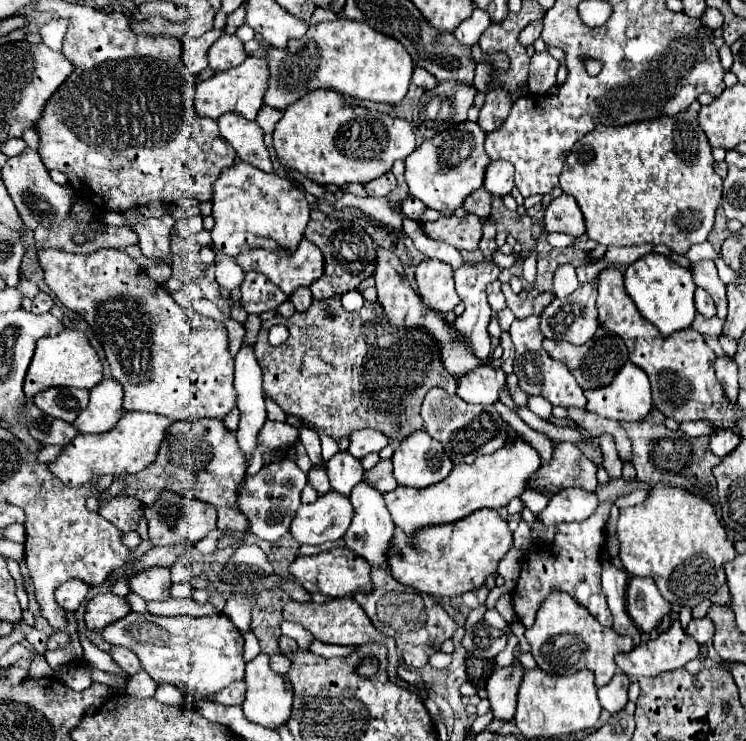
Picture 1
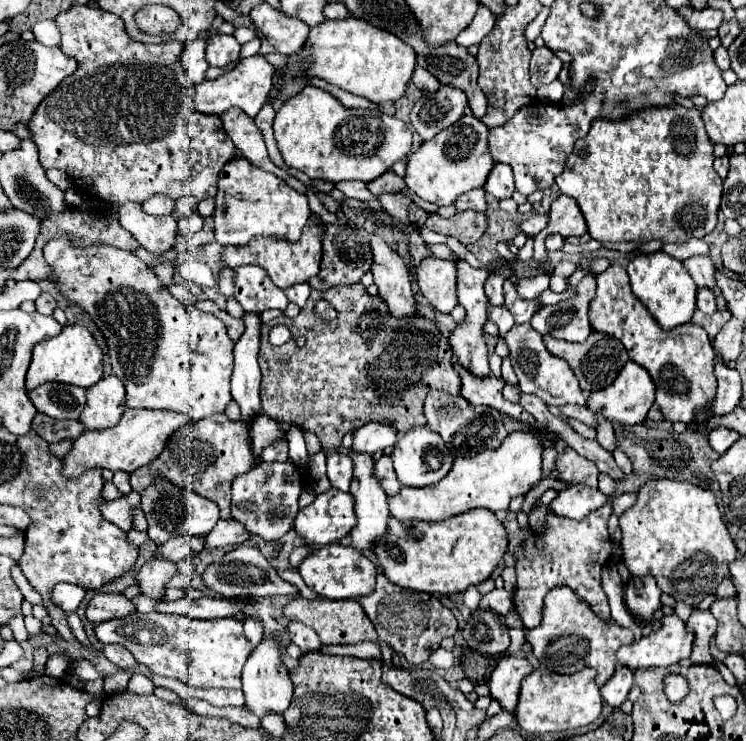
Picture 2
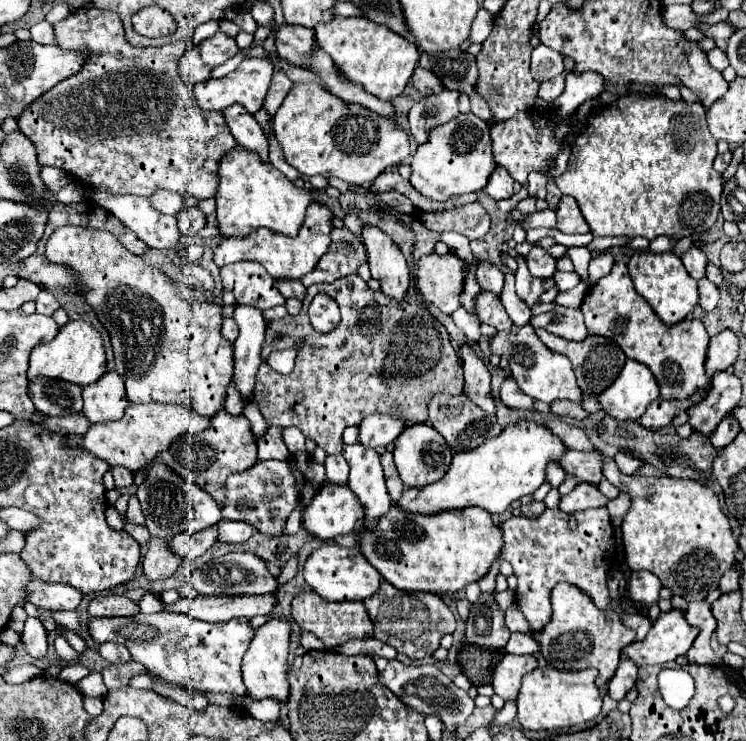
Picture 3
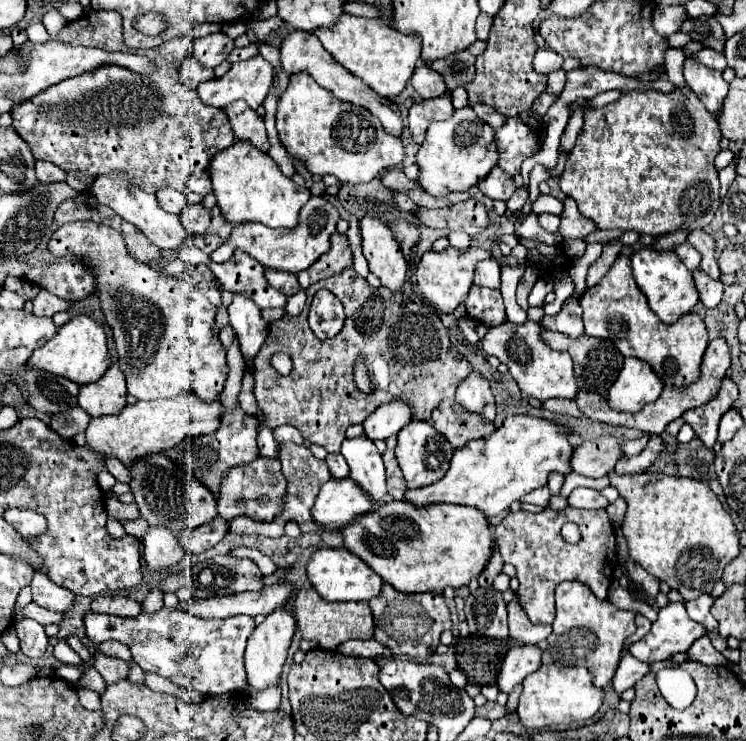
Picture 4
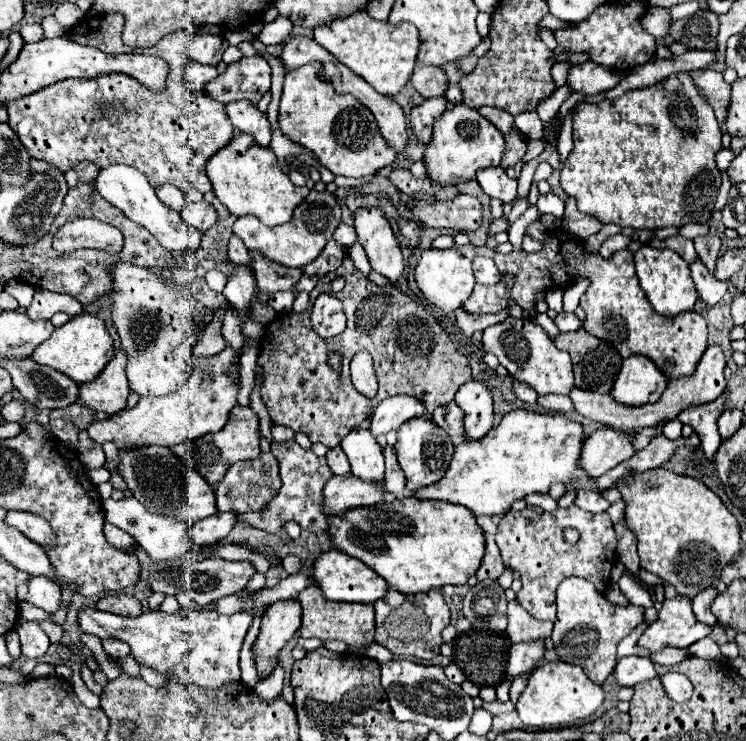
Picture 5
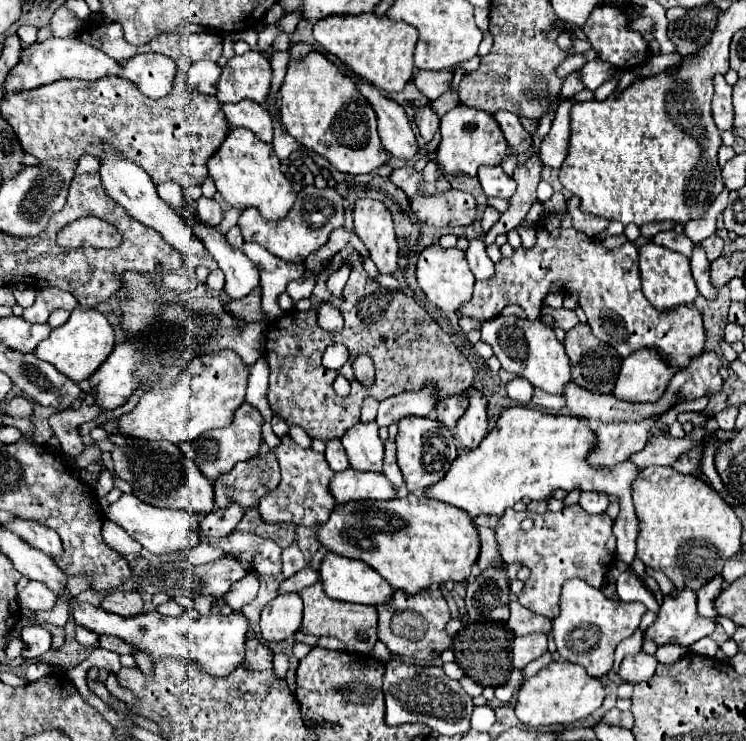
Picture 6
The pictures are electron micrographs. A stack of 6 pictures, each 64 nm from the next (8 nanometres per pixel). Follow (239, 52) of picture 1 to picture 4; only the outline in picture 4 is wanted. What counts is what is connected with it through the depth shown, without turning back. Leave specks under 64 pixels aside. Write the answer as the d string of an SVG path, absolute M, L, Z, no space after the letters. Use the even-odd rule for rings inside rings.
M216 32L216 34L208 34L204 38L196 38L194 46L192 46L192 54L196 56L196 60L202 66L216 68L222 60L226 60L226 56L230 54L232 48L234 48L234 40L230 36L226 36L224 32Z

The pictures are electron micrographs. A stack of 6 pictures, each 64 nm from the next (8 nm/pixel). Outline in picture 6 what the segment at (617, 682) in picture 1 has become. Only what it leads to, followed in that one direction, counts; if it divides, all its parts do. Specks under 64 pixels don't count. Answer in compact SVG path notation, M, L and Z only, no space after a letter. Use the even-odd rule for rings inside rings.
M638 652L638 654L630 654L622 660L622 666L620 666L620 672L618 676L626 682L642 682L642 680L648 680L654 670L658 666L658 660L652 656L652 654L646 654L646 652Z

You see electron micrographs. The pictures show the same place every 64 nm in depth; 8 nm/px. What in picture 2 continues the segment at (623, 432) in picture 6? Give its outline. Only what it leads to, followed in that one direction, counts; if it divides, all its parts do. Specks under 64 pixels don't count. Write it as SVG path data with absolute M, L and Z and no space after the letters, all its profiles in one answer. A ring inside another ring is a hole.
M560 448L558 458L556 458L556 468L560 472L560 480L568 484L586 484L586 486L596 486L598 484L598 468L590 464L590 460L578 456L572 448Z

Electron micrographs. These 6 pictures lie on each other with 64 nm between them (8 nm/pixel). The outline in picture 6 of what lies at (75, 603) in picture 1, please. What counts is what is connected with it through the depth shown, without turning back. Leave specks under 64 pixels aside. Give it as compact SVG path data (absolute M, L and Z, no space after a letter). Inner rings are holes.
M28 582L28 586L18 592L18 602L20 608L24 610L50 610L56 604L56 594L50 592L50 588L46 588L46 584L42 582Z

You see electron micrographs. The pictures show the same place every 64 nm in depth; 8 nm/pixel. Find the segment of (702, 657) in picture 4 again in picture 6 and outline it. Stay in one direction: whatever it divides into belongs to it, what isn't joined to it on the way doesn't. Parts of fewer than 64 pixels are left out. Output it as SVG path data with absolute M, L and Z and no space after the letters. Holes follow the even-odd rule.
M704 637L690 646L690 651L694 654L704 654L708 658L712 658L718 649L719 646L710 637Z

